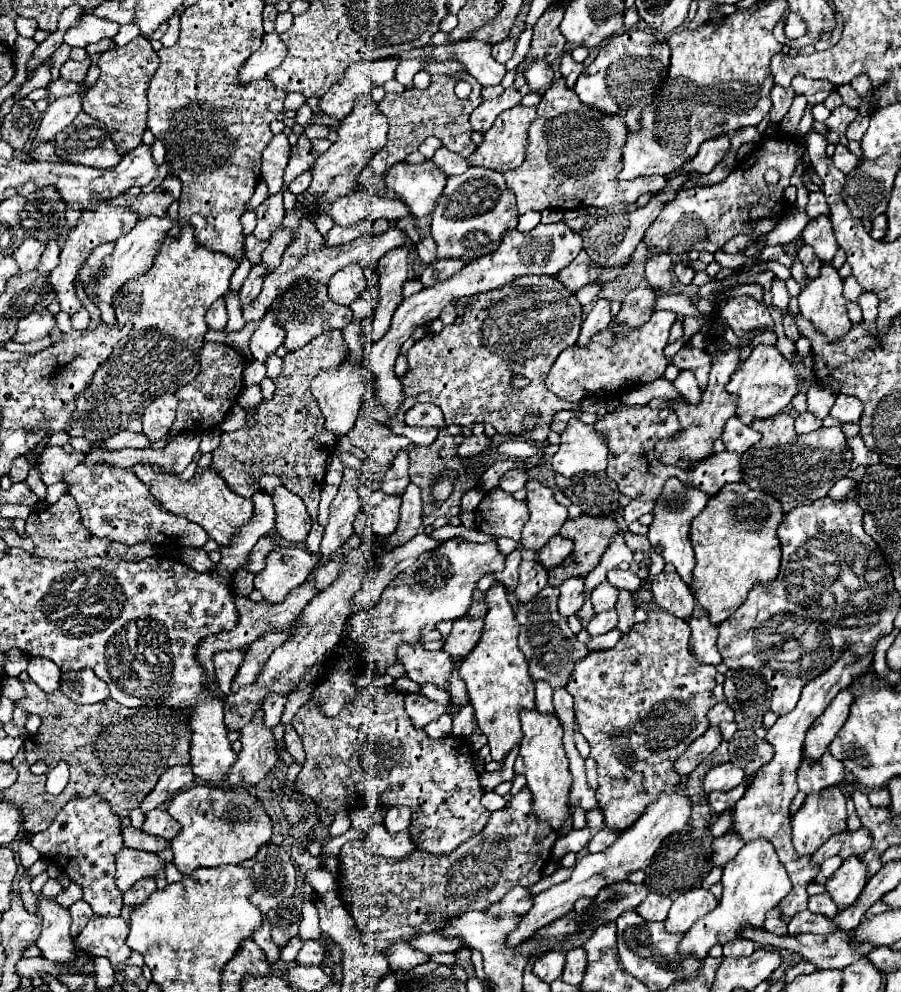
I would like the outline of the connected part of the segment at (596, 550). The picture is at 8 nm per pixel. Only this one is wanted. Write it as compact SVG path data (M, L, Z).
M615 514L609 516L579 516L575 520L567 520L561 528L561 536L571 538L575 542L573 556L579 562L581 572L565 572L565 564L549 570L549 582L551 586L559 586L563 580L571 576L585 576L595 568L595 564L601 560L603 552L609 548L611 540L619 532L619 522Z

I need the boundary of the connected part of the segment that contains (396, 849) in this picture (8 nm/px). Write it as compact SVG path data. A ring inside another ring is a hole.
M375 822L363 840L365 850L371 854L387 856L387 858L399 858L405 854L411 854L415 850L415 844L409 838L409 832L399 832L399 834L389 834L381 822Z

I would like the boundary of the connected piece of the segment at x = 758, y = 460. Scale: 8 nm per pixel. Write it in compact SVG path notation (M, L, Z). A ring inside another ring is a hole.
M785 412L765 420L753 420L751 426L763 438L741 454L743 482L753 490L771 494L781 504L811 504L825 498L829 488L851 472L853 450L843 450L847 438L841 428L819 428L809 434L797 434L793 416Z

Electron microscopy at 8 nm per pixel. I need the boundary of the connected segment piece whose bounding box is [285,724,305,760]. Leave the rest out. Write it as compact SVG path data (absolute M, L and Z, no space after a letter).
M287 724L287 728L285 728L285 746L287 746L287 752L293 756L293 760L297 760L297 756L305 756L303 748L301 748L301 740L291 724Z

